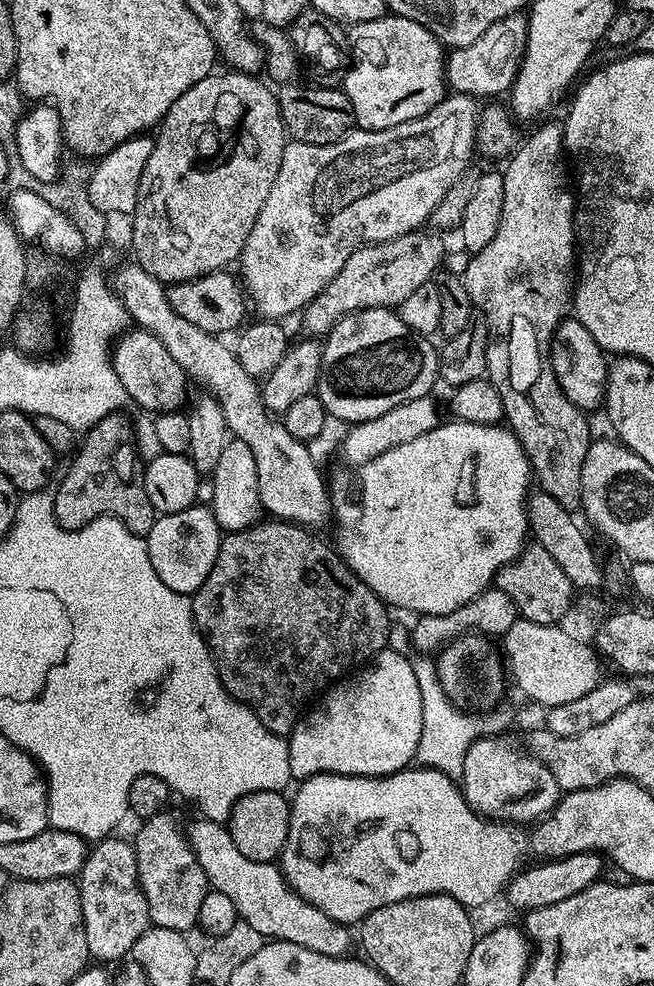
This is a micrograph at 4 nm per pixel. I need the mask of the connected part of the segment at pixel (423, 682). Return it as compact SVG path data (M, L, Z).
M417 661L414 667L423 704L422 733L414 755L415 761L421 767L438 769L452 779L463 779L465 758L470 746L482 736L503 735L502 732L511 726L516 712L502 702L495 706L477 708L473 714L466 715L457 709L459 707L445 691L433 663Z

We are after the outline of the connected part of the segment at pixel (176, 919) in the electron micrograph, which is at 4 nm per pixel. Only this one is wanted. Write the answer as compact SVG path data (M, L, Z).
M165 810L143 821L134 835L138 882L146 898L149 921L157 928L187 933L188 928L195 929L200 923L202 898L206 898L210 885L188 845L187 835L170 813Z

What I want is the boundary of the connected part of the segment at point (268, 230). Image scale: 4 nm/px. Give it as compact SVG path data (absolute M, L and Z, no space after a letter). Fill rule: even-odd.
M448 94L422 118L402 122L398 126L390 126L386 130L378 130L377 132L353 130L347 136L343 136L341 140L334 141L333 144L289 143L282 154L282 166L278 166L278 178L274 178L274 186L270 186L270 194L266 197L266 206L262 206L262 210L254 222L254 230L250 230L244 243L244 249L240 251L238 261L243 287L246 289L251 303L252 300L256 303L256 308L260 311L259 315L264 318L284 318L280 316L286 316L296 310L298 312L328 285L330 278L334 278L334 274L338 274L338 270L342 270L342 266L346 266L346 258L350 258L350 254L354 254L366 244L381 244L407 232L417 231L421 226L427 225L433 210L438 206L438 202L442 202L446 190L450 190L450 186L454 186L454 182L462 173L469 171L471 164L468 163L471 162L472 156L474 157L476 126L482 111L481 105L476 104L479 103L473 97Z

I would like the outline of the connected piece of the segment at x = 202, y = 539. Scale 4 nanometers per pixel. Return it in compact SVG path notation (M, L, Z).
M193 506L180 513L157 515L154 526L146 537L146 547L150 554L150 566L163 578L166 586L179 587L185 593L196 591L198 585L208 577L214 562L218 558L218 550L222 539L222 531L215 522L211 507Z

